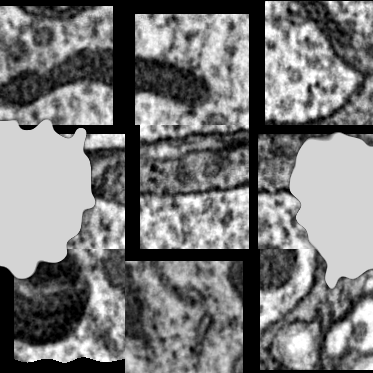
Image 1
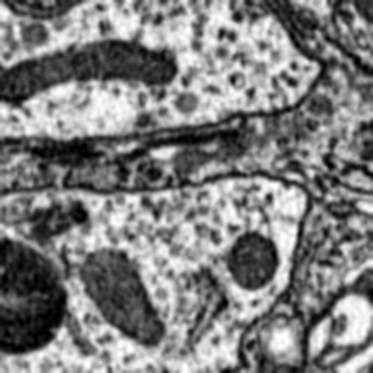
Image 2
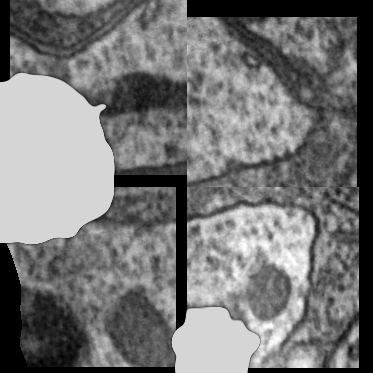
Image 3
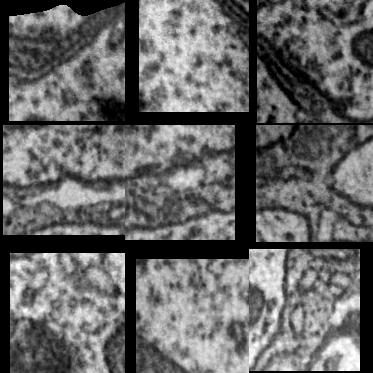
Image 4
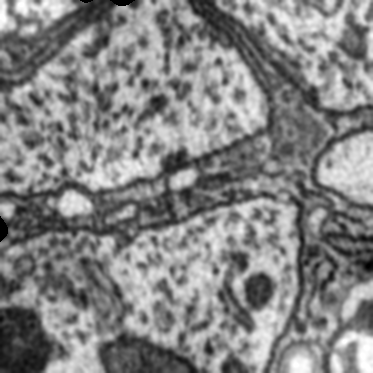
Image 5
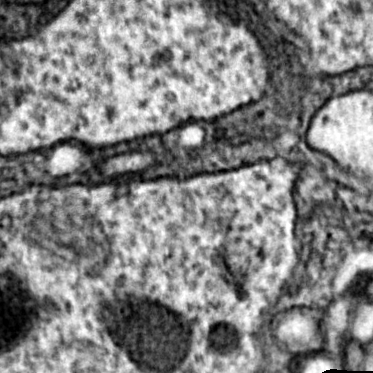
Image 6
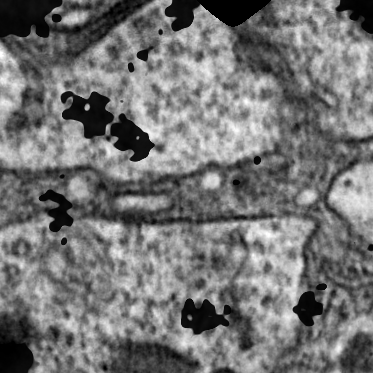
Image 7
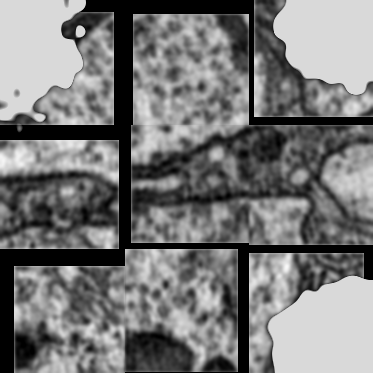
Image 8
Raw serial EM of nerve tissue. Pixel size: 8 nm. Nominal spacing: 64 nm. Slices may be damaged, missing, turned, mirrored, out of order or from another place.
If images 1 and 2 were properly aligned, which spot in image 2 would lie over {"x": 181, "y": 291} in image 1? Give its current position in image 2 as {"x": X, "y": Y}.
{"x": 176, "y": 275}

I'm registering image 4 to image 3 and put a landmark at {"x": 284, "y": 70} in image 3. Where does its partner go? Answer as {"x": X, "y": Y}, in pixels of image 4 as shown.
{"x": 277, "y": 62}

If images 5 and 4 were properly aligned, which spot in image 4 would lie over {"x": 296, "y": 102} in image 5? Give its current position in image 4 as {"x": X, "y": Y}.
{"x": 318, "y": 113}

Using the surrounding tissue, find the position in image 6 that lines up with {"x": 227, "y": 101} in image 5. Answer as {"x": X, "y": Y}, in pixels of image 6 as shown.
{"x": 235, "y": 68}

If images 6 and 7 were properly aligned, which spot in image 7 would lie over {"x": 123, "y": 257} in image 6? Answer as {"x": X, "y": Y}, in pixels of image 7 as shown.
{"x": 128, "y": 297}

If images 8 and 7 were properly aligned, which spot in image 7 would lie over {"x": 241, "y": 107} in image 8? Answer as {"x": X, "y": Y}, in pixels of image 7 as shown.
{"x": 239, "y": 114}

